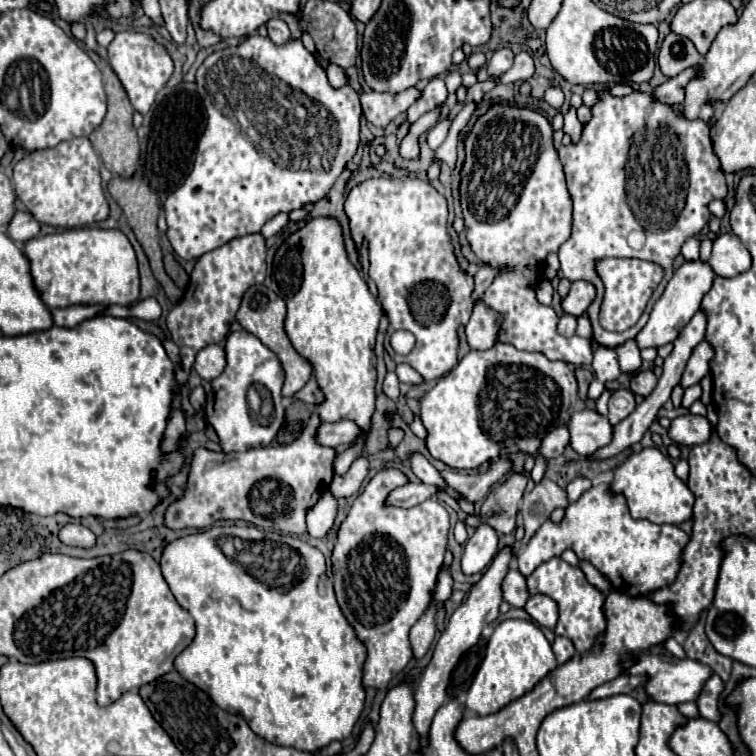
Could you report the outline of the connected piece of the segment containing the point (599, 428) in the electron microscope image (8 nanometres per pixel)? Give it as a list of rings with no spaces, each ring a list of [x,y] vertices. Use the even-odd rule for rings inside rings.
[[[584,409],[574,413],[568,423],[570,445],[580,455],[590,455],[612,441],[614,427],[608,417],[600,415],[596,409]]]

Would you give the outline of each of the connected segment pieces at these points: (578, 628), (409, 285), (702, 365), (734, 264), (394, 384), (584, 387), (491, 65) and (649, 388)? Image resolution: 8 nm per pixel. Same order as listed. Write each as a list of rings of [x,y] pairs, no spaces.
[[[554,557],[546,563],[542,563],[528,579],[528,591],[530,595],[548,595],[550,599],[556,601],[558,605],[558,623],[554,629],[554,635],[558,637],[568,637],[576,649],[578,655],[584,655],[598,645],[598,639],[606,631],[606,613],[604,613],[604,603],[606,603],[606,593],[600,591],[598,587],[590,585],[586,581],[586,575],[578,569],[562,561],[560,557]]]
[[[384,175],[354,185],[344,201],[344,211],[348,215],[350,229],[364,229],[364,239],[368,241],[370,275],[378,285],[378,301],[390,321],[384,345],[390,345],[390,335],[396,329],[408,329],[416,337],[416,345],[408,355],[396,355],[394,351],[390,351],[390,357],[396,363],[408,363],[426,381],[440,379],[456,365],[456,327],[466,325],[474,307],[474,301],[470,297],[474,281],[464,271],[460,271],[458,261],[454,257],[454,247],[446,233],[448,209],[444,195],[440,195],[428,181],[420,181],[416,177],[390,179]]]
[[[702,341],[696,345],[696,349],[692,351],[692,357],[690,361],[686,363],[686,369],[684,369],[684,375],[682,375],[682,381],[680,385],[686,389],[690,385],[696,385],[700,383],[700,379],[710,371],[710,359],[714,357],[714,349],[708,341]]]
[[[724,233],[714,239],[708,263],[718,277],[736,277],[752,267],[752,257],[734,233]]]
[[[386,373],[386,379],[384,379],[384,393],[392,399],[392,401],[398,401],[400,397],[400,389],[398,389],[398,377],[396,373]]]
[[[577,368],[575,375],[578,381],[578,395],[584,401],[587,398],[588,387],[593,380],[593,375],[591,371],[584,368]]]
[[[498,49],[498,51],[494,51],[492,59],[486,65],[488,73],[492,77],[500,77],[502,73],[506,73],[512,67],[512,61],[514,61],[514,53],[510,49]]]
[[[638,371],[638,373],[634,373],[630,377],[632,393],[642,395],[642,397],[648,397],[654,391],[656,383],[658,383],[658,379],[656,379],[656,375],[652,371]]]

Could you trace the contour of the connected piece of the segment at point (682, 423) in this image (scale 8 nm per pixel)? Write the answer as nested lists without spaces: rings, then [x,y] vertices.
[[[692,413],[676,417],[668,429],[668,435],[674,443],[688,447],[706,443],[712,437],[712,433],[714,433],[714,425],[706,417]]]

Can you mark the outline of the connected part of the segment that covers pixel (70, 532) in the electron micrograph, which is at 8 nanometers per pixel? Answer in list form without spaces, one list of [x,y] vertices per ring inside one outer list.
[[[64,525],[60,531],[60,541],[64,545],[74,545],[74,547],[94,547],[96,545],[96,535],[84,527],[84,525]]]

